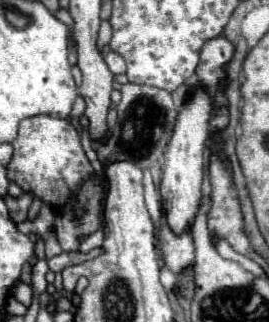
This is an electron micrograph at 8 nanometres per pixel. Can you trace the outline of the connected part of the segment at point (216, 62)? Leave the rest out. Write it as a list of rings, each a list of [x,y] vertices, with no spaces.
[[[225,36],[213,38],[201,48],[201,62],[197,66],[195,80],[201,82],[211,94],[215,94],[217,84],[223,80],[225,76],[223,66],[229,64],[229,60],[233,58],[233,52],[235,52],[235,46]]]

